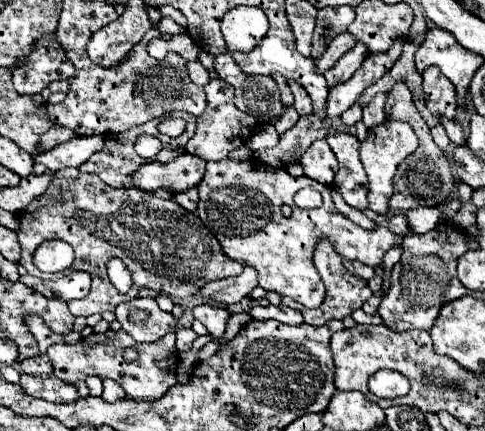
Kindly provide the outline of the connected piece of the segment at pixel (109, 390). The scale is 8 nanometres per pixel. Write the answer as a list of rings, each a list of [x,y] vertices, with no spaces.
[[[104,380],[104,392],[102,392],[102,398],[108,400],[108,402],[114,402],[114,400],[126,398],[126,392],[122,392],[122,388],[120,388],[114,380]]]

